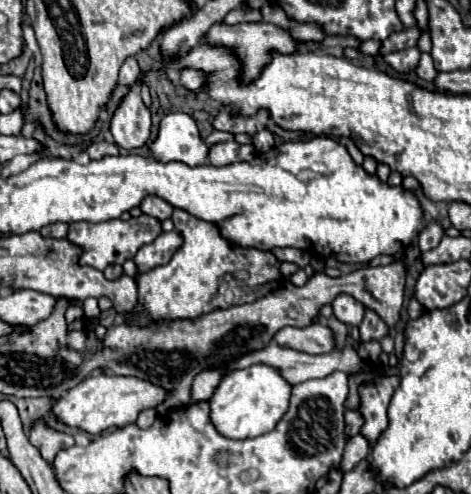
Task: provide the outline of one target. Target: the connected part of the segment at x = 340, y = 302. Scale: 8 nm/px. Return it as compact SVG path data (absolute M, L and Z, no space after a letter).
M340 294L334 302L332 302L332 308L334 308L334 314L340 322L348 324L348 326L360 326L364 314L366 314L366 308L354 300L352 296L348 294Z

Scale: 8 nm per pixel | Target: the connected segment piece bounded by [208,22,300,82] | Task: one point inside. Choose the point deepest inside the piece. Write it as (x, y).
(253, 43)

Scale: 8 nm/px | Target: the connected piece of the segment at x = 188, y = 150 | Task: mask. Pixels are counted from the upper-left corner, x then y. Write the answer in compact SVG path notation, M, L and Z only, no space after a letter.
M188 114L164 116L150 150L160 162L178 160L188 166L200 166L208 158L208 146L200 138L196 122Z

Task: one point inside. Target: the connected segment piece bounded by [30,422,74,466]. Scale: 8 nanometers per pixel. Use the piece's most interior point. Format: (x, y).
(49, 443)

